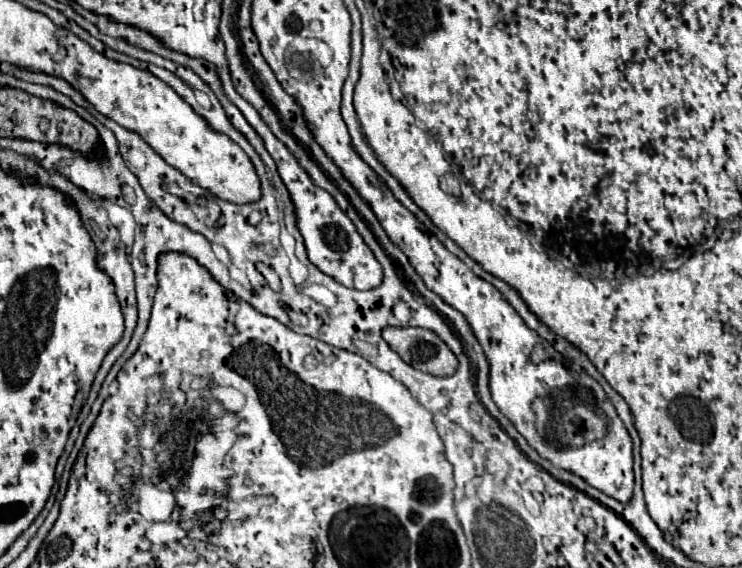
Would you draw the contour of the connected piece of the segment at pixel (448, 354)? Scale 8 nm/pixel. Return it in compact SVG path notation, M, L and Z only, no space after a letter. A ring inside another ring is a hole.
M392 328L382 330L386 344L416 370L432 376L452 376L458 368L458 360L452 350L426 328Z

